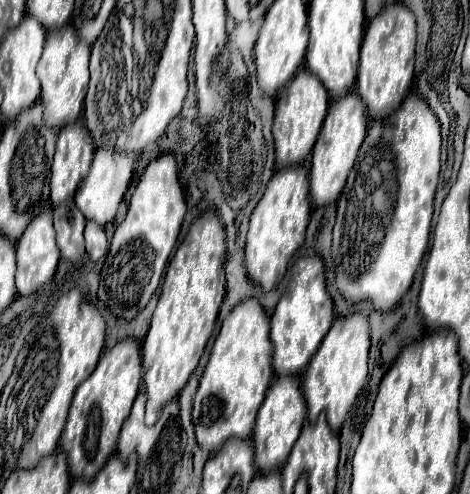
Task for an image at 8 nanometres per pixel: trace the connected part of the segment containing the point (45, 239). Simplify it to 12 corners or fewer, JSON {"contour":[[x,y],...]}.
{"contour":[[51,210],[17,242],[17,292],[35,294],[59,262]]}

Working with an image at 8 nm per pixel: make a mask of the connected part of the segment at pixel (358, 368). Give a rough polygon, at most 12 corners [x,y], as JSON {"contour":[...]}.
{"contour":[[369,318],[333,322],[305,372],[307,418],[339,432],[367,380]]}

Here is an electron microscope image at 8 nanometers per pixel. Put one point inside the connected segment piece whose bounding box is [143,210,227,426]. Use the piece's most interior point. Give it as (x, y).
(194, 287)

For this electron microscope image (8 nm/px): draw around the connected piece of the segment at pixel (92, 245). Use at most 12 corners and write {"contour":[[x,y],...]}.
{"contour":[[95,222],[85,226],[85,246],[93,262],[109,250],[105,230]]}

